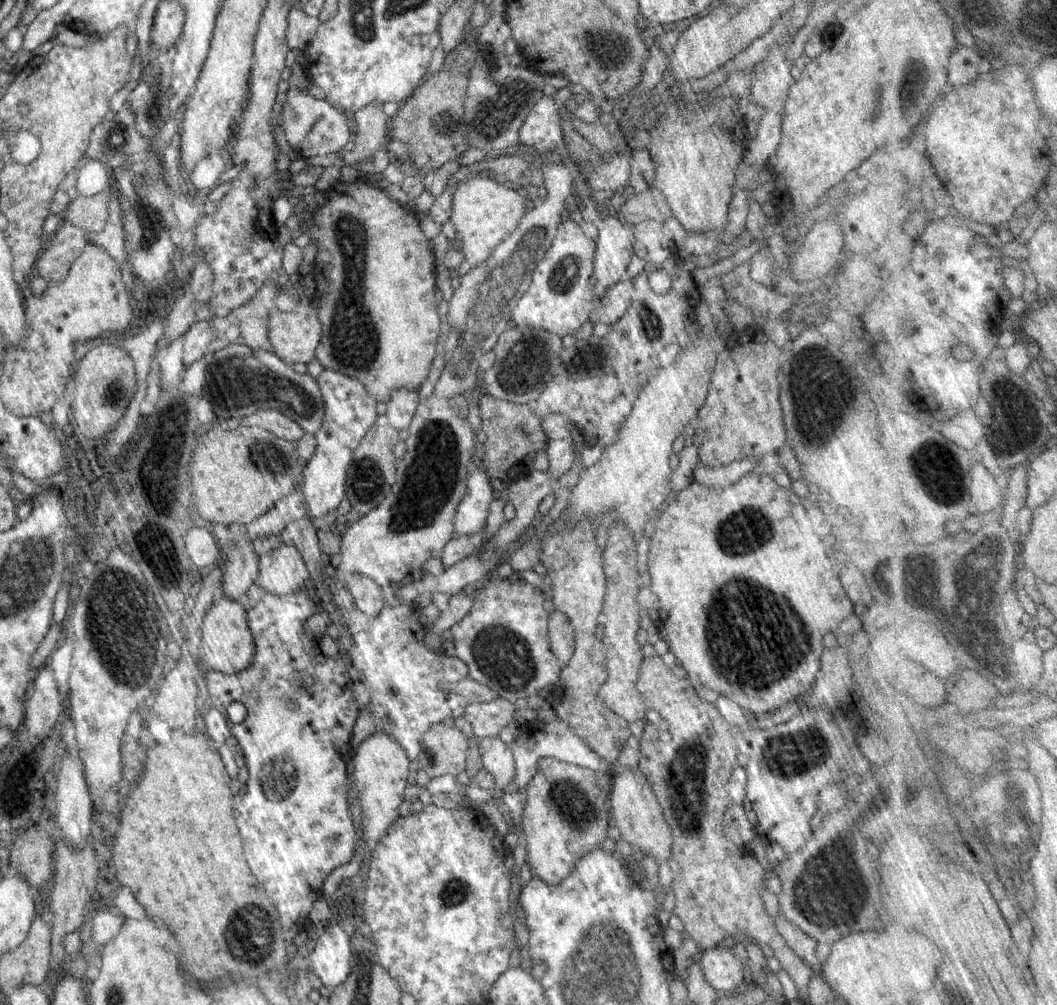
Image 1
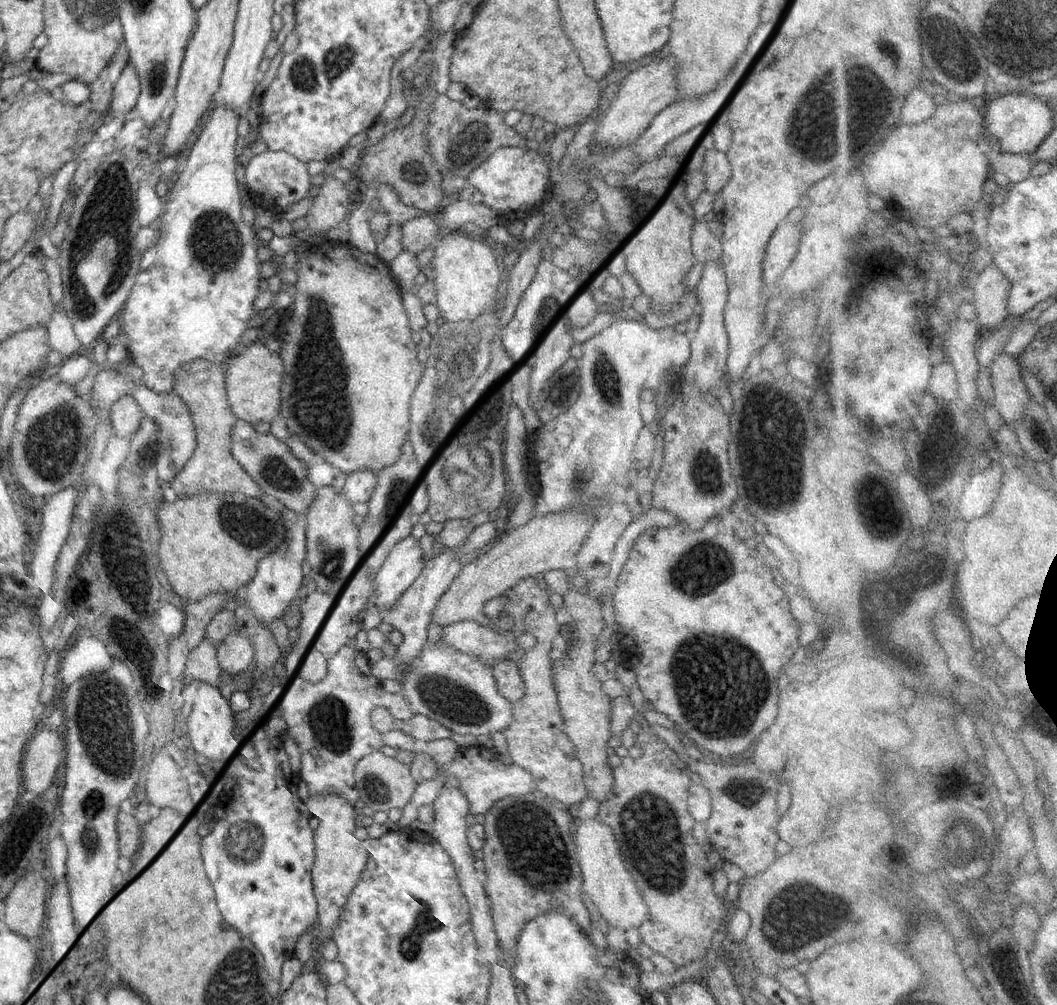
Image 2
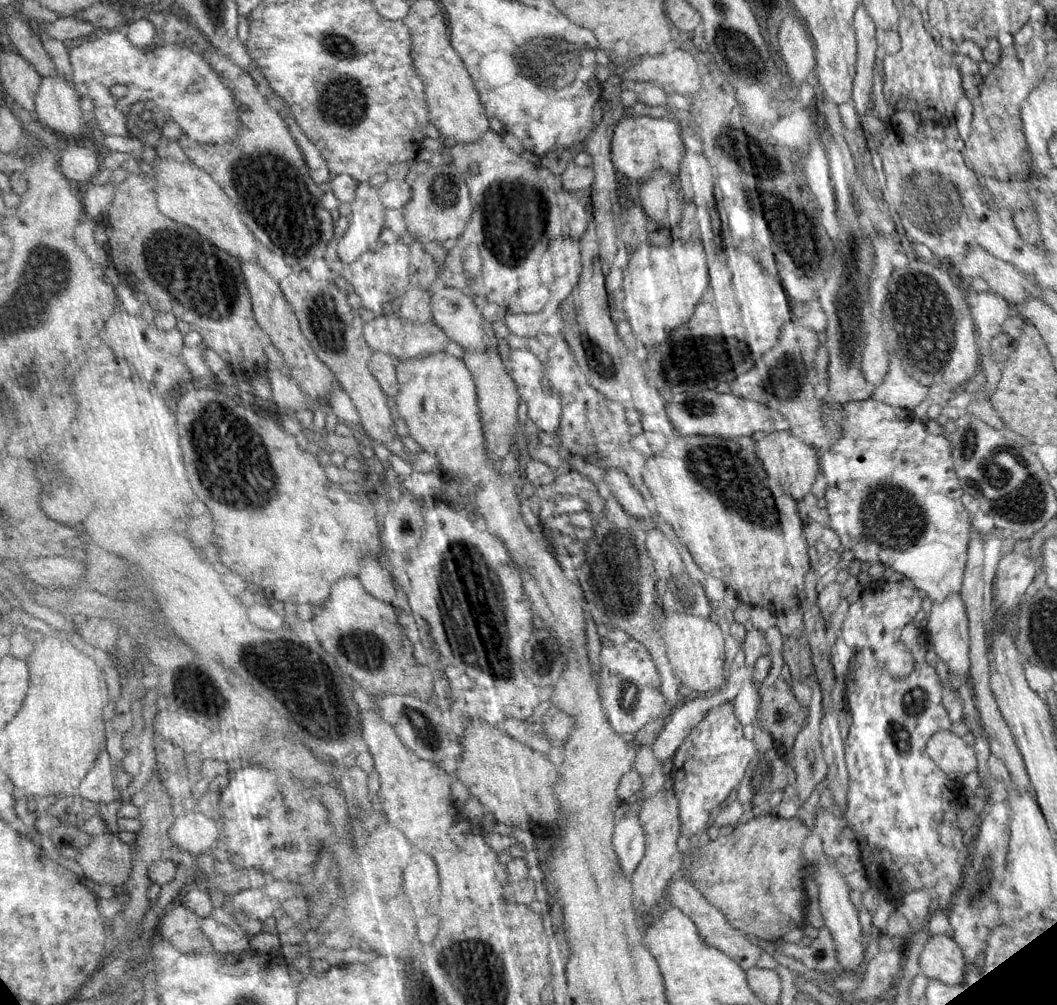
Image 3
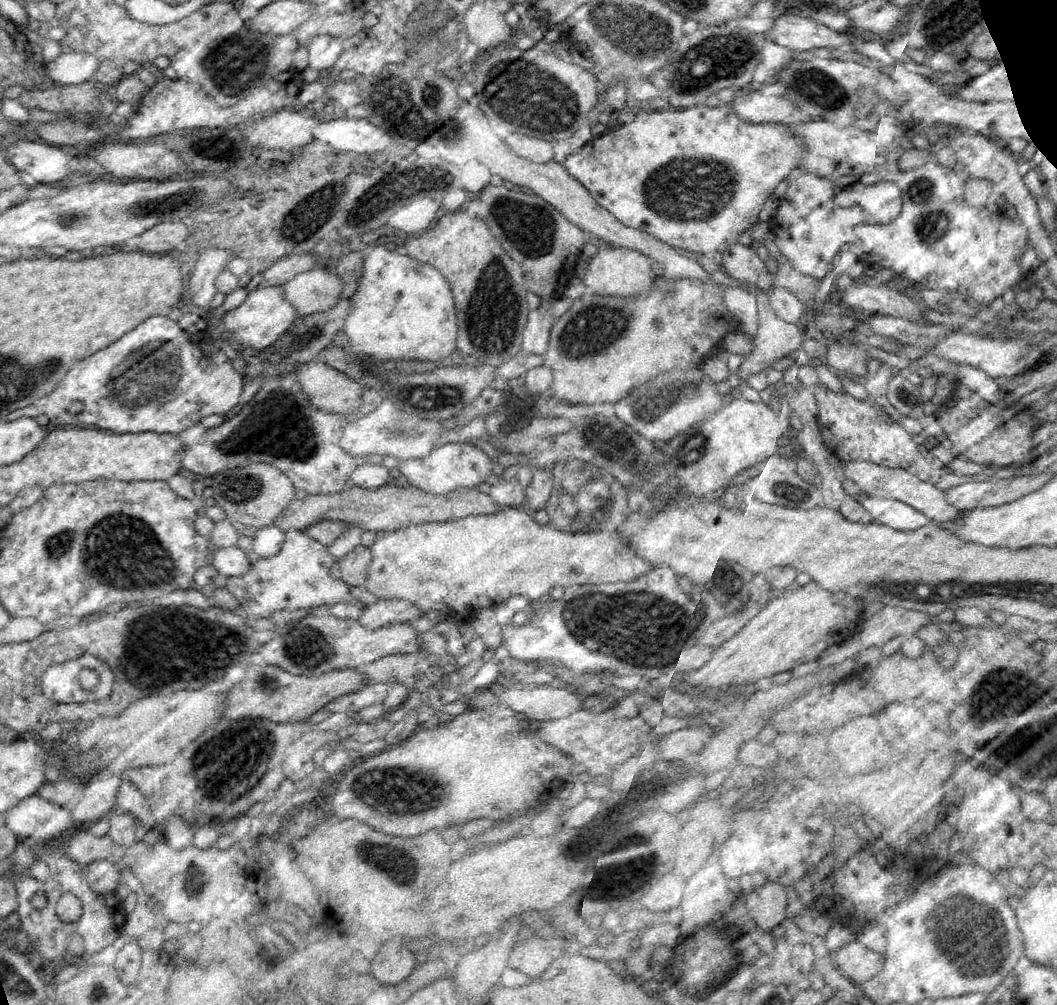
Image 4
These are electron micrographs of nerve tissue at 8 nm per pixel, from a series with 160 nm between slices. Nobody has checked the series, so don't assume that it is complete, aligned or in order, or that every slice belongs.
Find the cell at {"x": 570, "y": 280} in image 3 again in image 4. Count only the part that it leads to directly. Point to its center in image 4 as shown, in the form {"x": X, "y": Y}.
{"x": 327, "y": 391}

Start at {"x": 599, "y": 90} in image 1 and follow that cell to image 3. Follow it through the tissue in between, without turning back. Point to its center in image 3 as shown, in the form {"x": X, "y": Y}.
{"x": 753, "y": 873}

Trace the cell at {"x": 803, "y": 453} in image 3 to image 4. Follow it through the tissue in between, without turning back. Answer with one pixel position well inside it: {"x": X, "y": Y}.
{"x": 616, "y": 273}

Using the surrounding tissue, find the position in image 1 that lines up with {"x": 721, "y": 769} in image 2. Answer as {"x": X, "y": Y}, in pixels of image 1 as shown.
{"x": 751, "y": 736}

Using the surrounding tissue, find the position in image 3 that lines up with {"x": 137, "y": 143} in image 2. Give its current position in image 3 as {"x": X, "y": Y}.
{"x": 1026, "y": 551}

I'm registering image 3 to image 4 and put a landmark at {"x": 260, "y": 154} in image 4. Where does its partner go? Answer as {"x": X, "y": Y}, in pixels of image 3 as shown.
{"x": 773, "y": 67}

